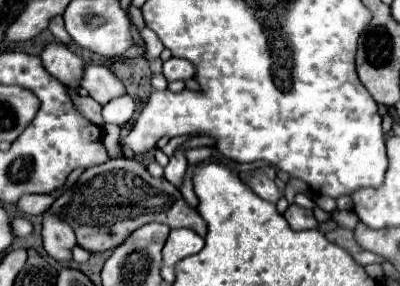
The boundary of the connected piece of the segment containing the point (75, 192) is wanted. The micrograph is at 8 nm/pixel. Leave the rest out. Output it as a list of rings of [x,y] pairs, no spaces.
[[[110,159],[104,165],[86,169],[78,177],[76,185],[52,203],[50,211],[64,219],[74,229],[78,245],[92,253],[118,247],[132,231],[152,221],[166,223],[172,229],[186,227],[196,231],[200,237],[206,237],[206,221],[200,213],[188,207],[176,187],[172,187],[164,177],[152,177],[136,159]]]

